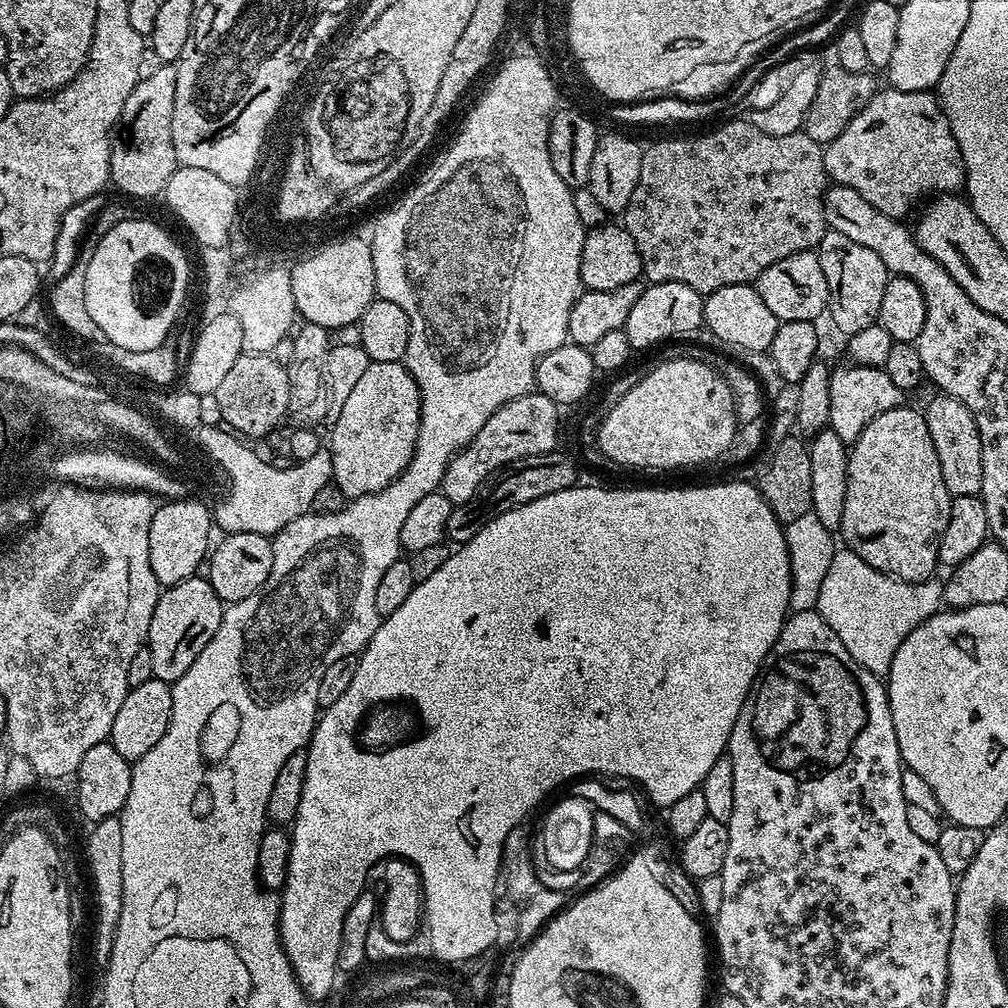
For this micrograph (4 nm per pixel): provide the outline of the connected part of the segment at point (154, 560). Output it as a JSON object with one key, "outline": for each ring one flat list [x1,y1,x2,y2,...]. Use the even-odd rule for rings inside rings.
{"outline":[[197,498,161,503,150,522,150,570,162,586,177,584,197,575,209,555,207,539,214,527,213,509]]}

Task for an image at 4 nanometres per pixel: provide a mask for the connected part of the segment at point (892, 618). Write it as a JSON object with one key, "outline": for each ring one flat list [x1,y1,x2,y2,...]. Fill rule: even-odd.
{"outline":[[841,547,830,562,822,590,818,590,815,611,820,613,830,630,838,634,842,646,846,646,854,662,864,664,864,656,882,655,884,644,889,644,893,649,902,646,905,638,923,620,929,620,941,611,943,604,944,585,939,579,907,584,904,580,896,580,885,572,874,570,874,566,862,562,858,554]]}

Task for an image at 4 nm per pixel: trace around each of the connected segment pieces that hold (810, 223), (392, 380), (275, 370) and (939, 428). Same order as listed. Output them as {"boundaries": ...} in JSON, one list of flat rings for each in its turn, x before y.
{"boundaries":[[[746,118,732,120,705,136,688,136,685,140,660,140,657,144,647,145,642,158,642,174,638,174,638,186,634,186,634,194,630,194,630,202,622,213,622,226,634,238,634,246,638,246,638,254,644,267,642,276,648,284,662,282,682,282,702,294,722,290,722,286,735,284,752,284,766,270,766,266,774,266,774,262,782,262,782,258,790,258,790,254,810,252,819,249,822,238,830,231,824,213,824,193,829,187,828,171,824,165,824,148,805,132,794,134,766,134,758,130]],[[401,361,370,362,330,430,332,480,347,499,375,495,378,490,391,487,407,471,409,460,415,455,422,411,416,378]],[[241,354,214,395,223,423,241,437,264,436,279,426,283,416,289,415,288,370,281,361,279,364,272,359,271,355]],[[943,394,937,396,923,411,926,426,930,426,930,438,934,442,934,450,938,450,938,462,942,466,942,482,946,482,946,490,951,496,979,496,982,490,982,438,978,430,978,422,966,406,953,396]]]}

